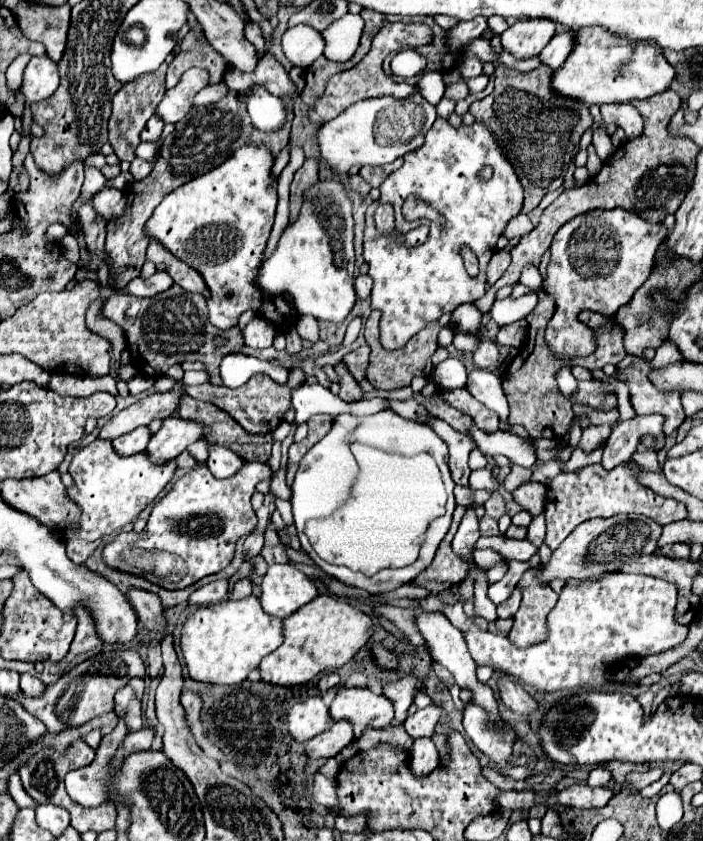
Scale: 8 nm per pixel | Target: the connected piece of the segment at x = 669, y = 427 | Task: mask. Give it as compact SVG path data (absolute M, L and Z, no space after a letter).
M643 365L643 379L629 381L631 405L637 415L651 415L651 413L663 415L665 417L663 433L671 435L685 421L683 407L679 403L679 393L659 393L657 389L653 389L653 385L649 385L647 379L649 369L651 369L649 365Z

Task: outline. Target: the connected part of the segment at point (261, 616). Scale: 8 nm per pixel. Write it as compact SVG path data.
M257 597L241 601L221 601L197 609L181 629L181 651L189 677L211 685L239 685L259 665L259 661L281 645L281 621L263 613Z

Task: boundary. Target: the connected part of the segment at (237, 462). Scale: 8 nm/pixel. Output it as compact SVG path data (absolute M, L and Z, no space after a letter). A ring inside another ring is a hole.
M209 445L209 457L207 457L207 467L213 475L217 475L219 479L231 477L239 467L243 465L241 457L233 455L231 451L227 451L223 445Z

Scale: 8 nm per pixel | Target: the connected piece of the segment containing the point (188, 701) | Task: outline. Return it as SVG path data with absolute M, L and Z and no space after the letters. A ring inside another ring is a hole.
M183 691L183 697L181 697L181 705L185 709L185 719L187 719L187 725L193 727L199 719L199 711L201 711L201 697L193 691Z

